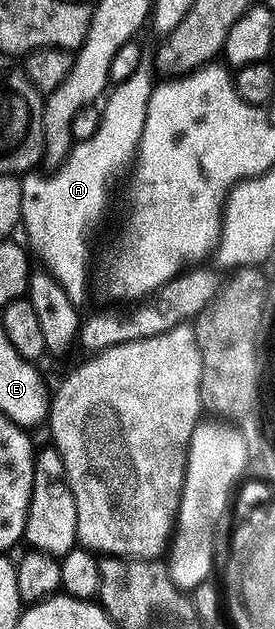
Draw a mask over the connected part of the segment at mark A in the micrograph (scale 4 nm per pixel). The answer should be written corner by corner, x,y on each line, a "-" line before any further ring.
141,68
136,74
129,76
129,80
118,83
106,95
101,106
103,115
97,132
93,132
89,140
75,142
65,161
47,172
51,174
28,172
21,178
21,230
27,233
26,241
34,257
43,261
40,263
45,264
46,269
59,281
61,288
65,288
69,300
73,300
73,304
78,307
84,305
87,285
91,282
91,237
107,214
107,205
111,202
111,189
114,188
115,181
130,171
135,160
135,151
139,148
139,137
145,128
147,105
153,89
152,75
148,74
146,69

